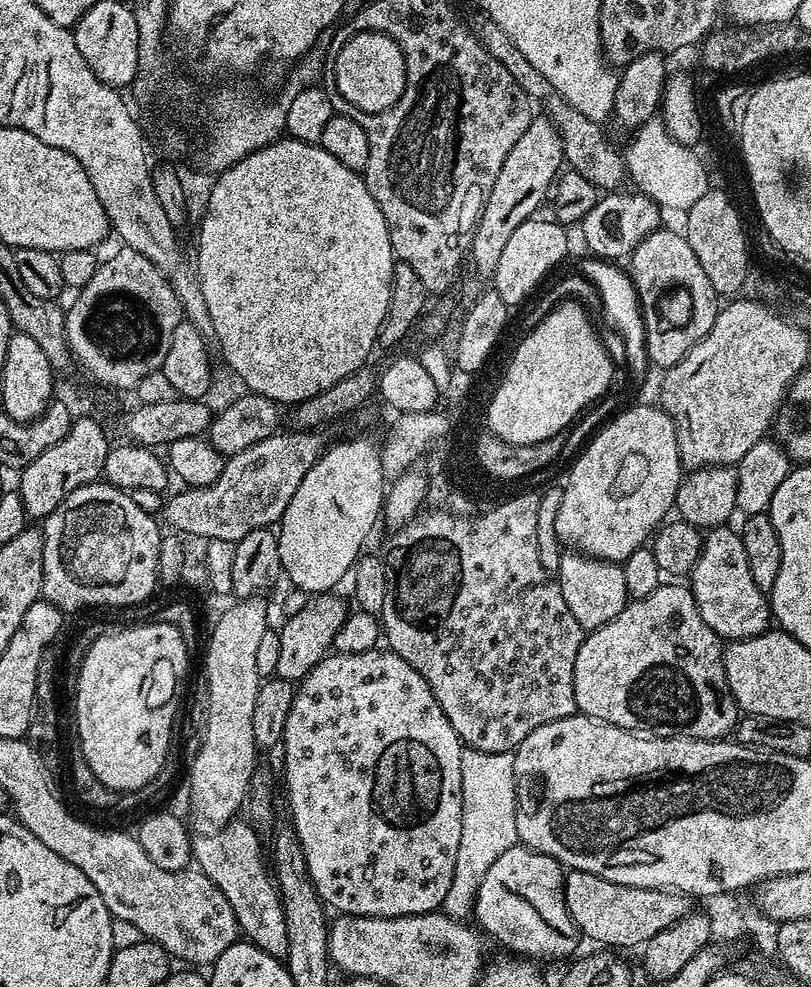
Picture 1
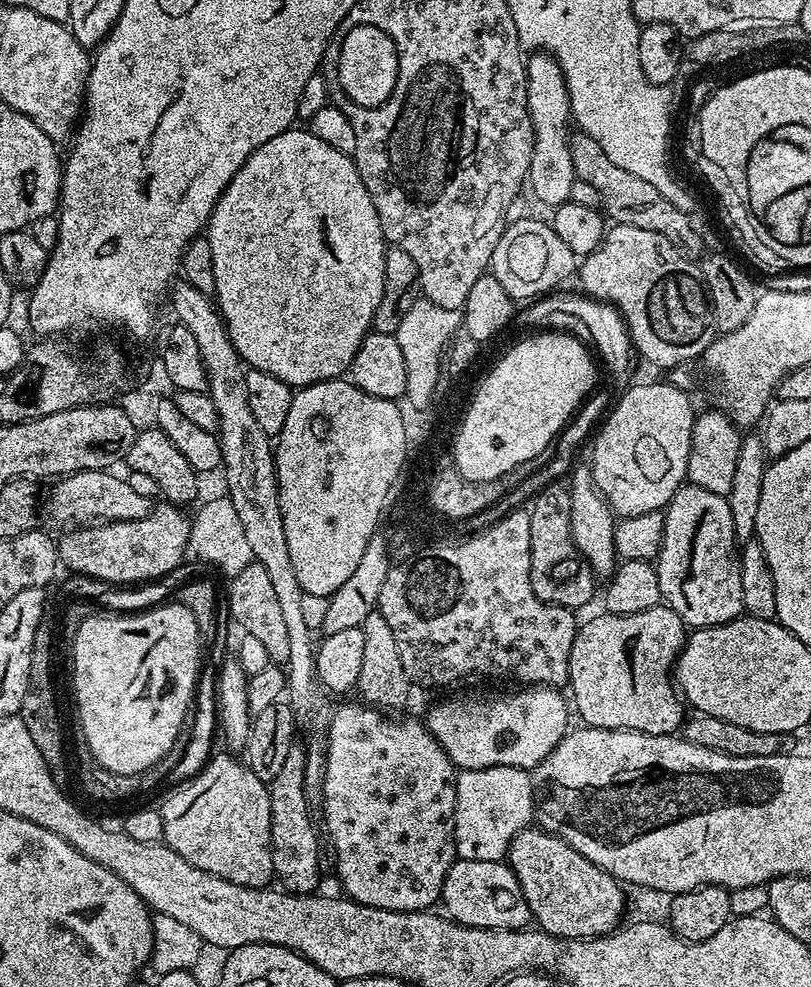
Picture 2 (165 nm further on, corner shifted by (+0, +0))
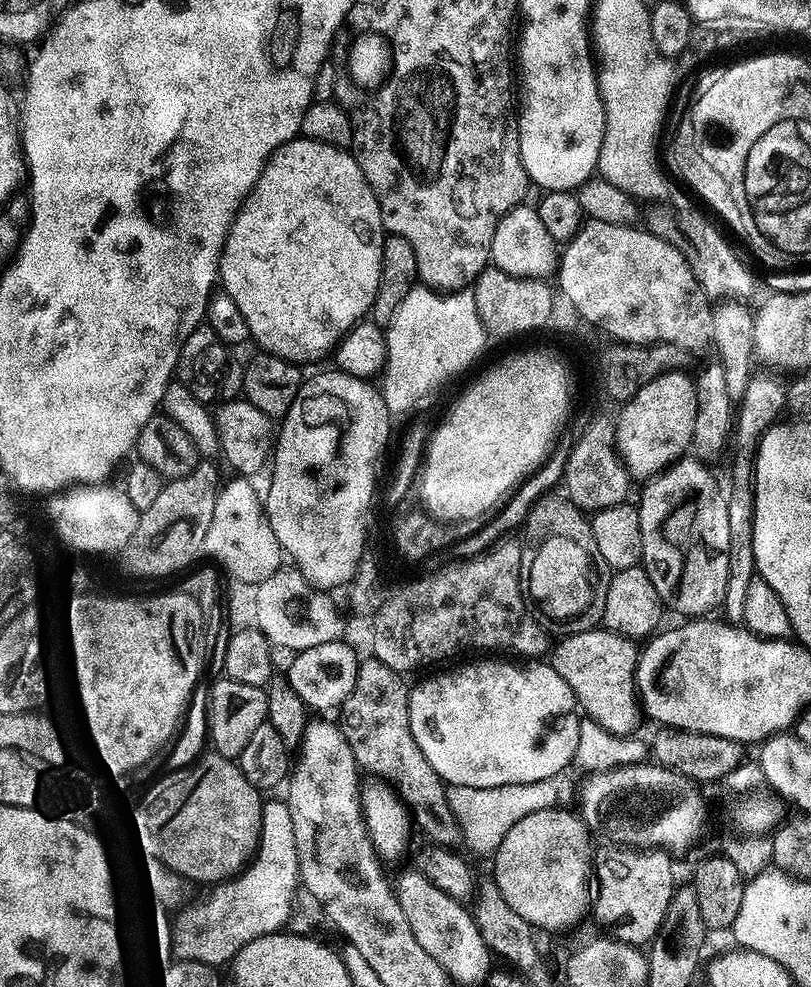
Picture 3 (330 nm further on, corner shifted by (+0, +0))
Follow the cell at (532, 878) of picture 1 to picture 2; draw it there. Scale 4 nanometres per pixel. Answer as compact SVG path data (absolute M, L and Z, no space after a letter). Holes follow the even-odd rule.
M457 859L450 866L444 883L443 911L458 924L471 928L511 928L524 930L532 920L532 911L522 886L507 863L495 860Z

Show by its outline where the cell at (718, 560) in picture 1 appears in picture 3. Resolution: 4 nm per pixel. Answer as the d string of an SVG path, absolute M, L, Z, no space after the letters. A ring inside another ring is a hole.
M681 458L674 464L668 465L663 472L651 477L644 488L644 493L638 499L640 521L642 522L642 554L644 559L642 566L650 574L650 582L654 582L654 590L658 590L660 600L669 609L681 612L684 618L704 618L721 607L726 594L726 578L730 574L730 518L728 517L728 502L724 500L716 485L716 477L713 469L705 461L695 458Z

